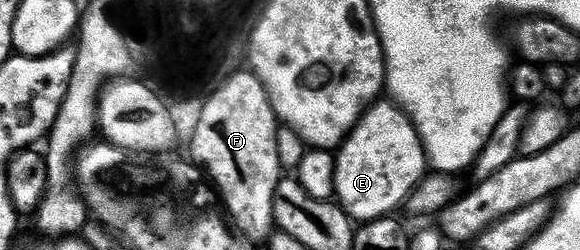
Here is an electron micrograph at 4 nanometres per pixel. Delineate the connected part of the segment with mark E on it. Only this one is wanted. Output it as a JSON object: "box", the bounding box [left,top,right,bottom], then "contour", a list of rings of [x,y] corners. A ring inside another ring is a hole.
{"box":[335,99,427,222],"contour":[[[381,99],[365,110],[353,132],[345,138],[336,150],[337,170],[335,171],[335,197],[342,209],[354,222],[378,221],[380,217],[390,216],[394,211],[406,204],[413,190],[427,176],[427,158],[425,148],[421,145],[421,137],[417,128],[409,120],[405,110],[389,99]]]}

